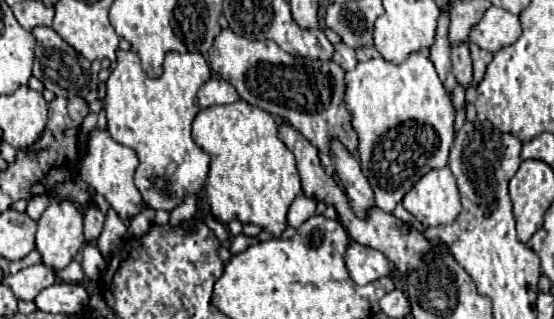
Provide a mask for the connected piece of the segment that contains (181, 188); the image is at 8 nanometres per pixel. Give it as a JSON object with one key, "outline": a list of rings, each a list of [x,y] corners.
{"outline":[[[133,50],[117,52],[117,66],[107,80],[105,94],[105,112],[107,112],[107,132],[111,138],[127,148],[133,148],[139,156],[139,168],[135,170],[135,186],[143,196],[143,202],[153,210],[171,212],[177,208],[187,194],[197,194],[205,186],[205,178],[209,172],[209,156],[193,142],[191,138],[191,122],[199,112],[197,106],[197,90],[203,82],[211,78],[211,68],[201,54],[177,54],[169,52],[163,64],[165,72],[161,78],[149,78],[137,54]]]}

